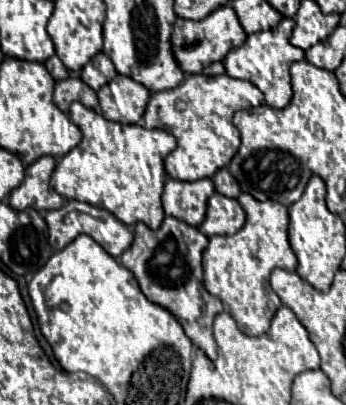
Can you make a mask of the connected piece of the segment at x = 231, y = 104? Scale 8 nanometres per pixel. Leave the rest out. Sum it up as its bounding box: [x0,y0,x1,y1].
[143,74,263,182]

